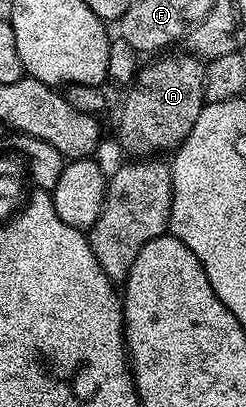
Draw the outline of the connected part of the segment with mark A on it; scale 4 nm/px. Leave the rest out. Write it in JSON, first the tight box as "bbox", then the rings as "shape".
{"bbox":[118,55,207,159],"shape":[[[170,55],[159,56],[157,59],[151,60],[154,61],[151,65],[143,64],[141,68],[137,70],[137,74],[128,89],[130,90],[130,94],[127,95],[126,102],[122,105],[122,114],[118,117],[118,141],[122,144],[123,151],[130,153],[126,155],[129,155],[134,159],[154,159],[159,155],[166,155],[162,153],[167,153],[167,155],[173,154],[184,143],[184,139],[188,139],[188,131],[192,131],[192,127],[196,127],[196,119],[200,119],[202,106],[207,104],[207,99],[204,95],[204,75],[206,74],[205,64],[193,55],[181,55],[182,57],[166,56]]]}

